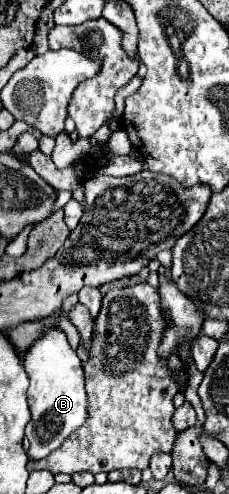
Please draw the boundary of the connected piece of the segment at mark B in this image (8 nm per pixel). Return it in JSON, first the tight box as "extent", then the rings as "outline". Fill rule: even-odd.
{"extent":[25,327,87,459],"outline":[[[55,327],[47,329],[31,349],[25,353],[25,371],[29,375],[29,411],[31,421],[25,427],[25,437],[29,439],[27,455],[29,459],[43,459],[53,449],[57,449],[77,427],[81,427],[87,419],[87,393],[85,393],[85,379],[81,369],[81,359],[69,347],[65,335]]]}

